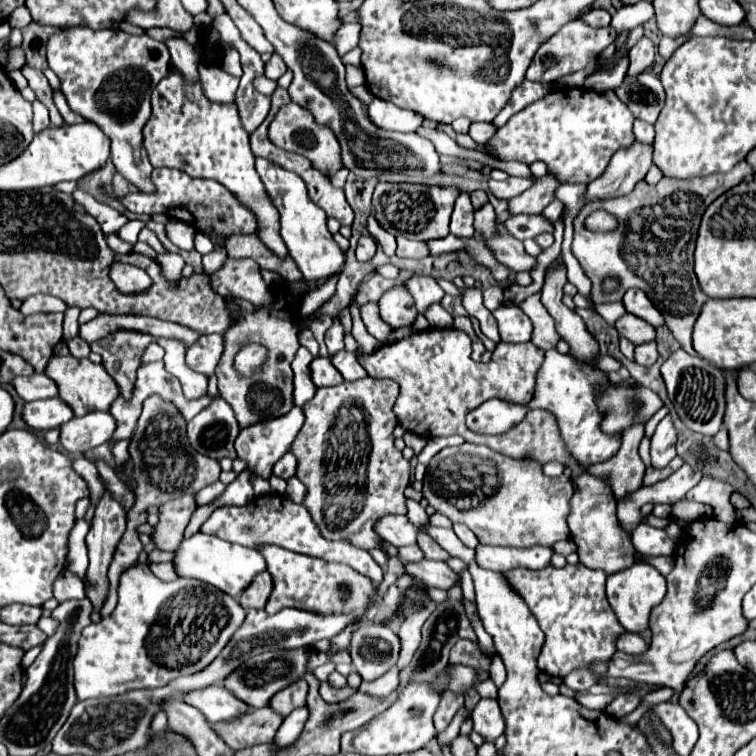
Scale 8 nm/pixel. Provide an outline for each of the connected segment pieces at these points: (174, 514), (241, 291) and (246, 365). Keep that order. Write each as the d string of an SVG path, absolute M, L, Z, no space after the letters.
M191 493L167 501L165 505L159 507L159 523L153 527L153 535L151 535L151 541L155 543L157 549L173 553L179 547L179 543L183 541L183 531L195 507L197 505Z
M227 257L223 267L211 275L211 287L219 295L233 295L251 301L253 305L271 305L273 291L263 285L259 265L253 259Z
M247 345L235 357L235 367L243 375L251 375L255 369L259 369L263 361L265 361L265 349L261 345Z

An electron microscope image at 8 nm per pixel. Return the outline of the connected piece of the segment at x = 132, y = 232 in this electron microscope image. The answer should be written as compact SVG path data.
M130 220L119 231L119 237L129 243L135 244L138 241L138 235L144 223L140 220Z

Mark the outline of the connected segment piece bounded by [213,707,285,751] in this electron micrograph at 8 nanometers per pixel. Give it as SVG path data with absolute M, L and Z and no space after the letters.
M271 707L251 709L247 715L229 721L229 723L215 723L215 733L233 749L245 749L251 745L267 743L275 737L279 725L283 723L283 715L275 713Z

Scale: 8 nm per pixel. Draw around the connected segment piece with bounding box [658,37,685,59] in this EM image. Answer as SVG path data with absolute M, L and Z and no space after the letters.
M663 37L661 43L658 44L658 53L663 59L669 59L669 57L673 55L673 51L675 51L681 43L685 43L685 41L671 41L669 37Z

